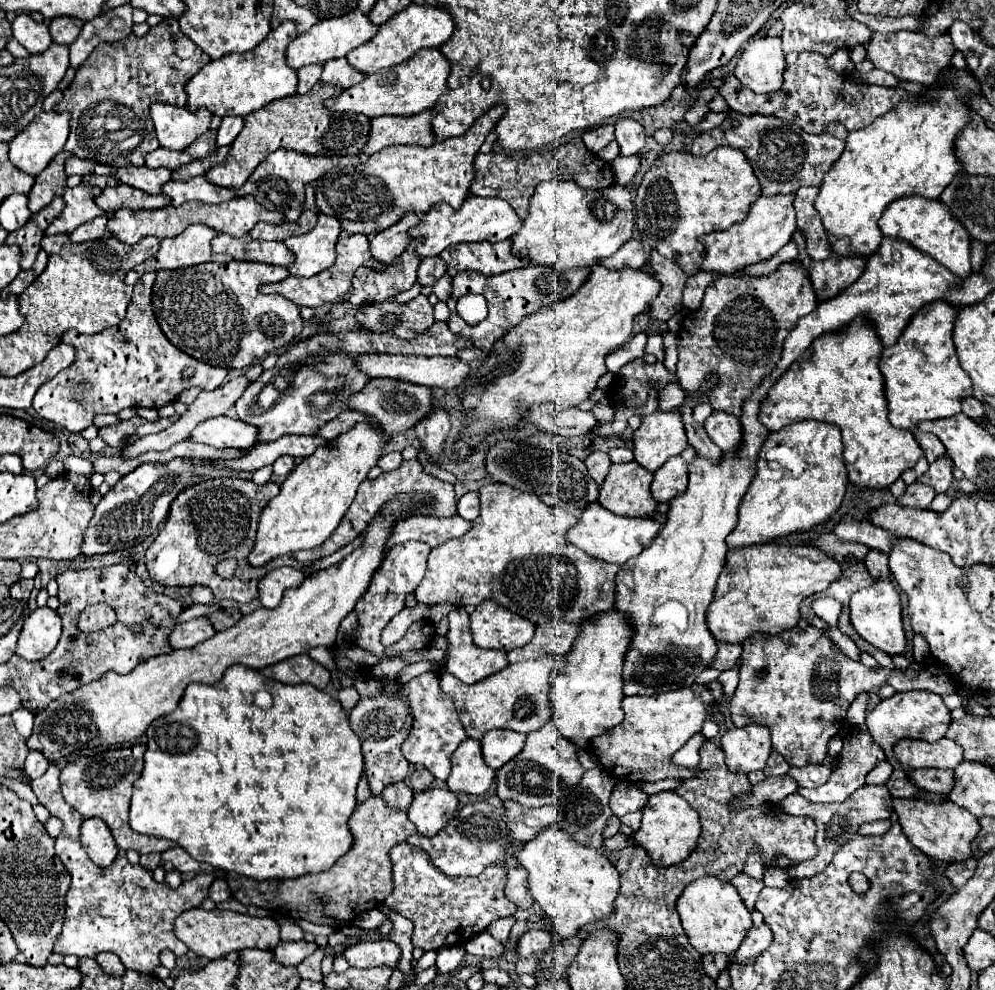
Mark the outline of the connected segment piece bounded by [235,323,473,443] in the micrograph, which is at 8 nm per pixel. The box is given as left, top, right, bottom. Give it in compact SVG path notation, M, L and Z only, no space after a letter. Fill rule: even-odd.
M435 323L429 331L417 335L411 341L397 339L393 335L369 333L365 329L347 329L341 333L319 333L307 341L299 341L289 351L285 351L277 365L269 371L263 371L261 379L249 385L249 389L235 403L237 415L241 421L259 427L259 441L275 441L283 435L315 435L327 421L337 417L347 409L347 399L361 391L369 381L365 373L355 369L355 355L359 353L401 353L401 355L443 355L457 357L461 349L471 349L471 341L463 341L455 337L447 323ZM277 379L287 379L287 387L283 389L283 397L263 415L253 415L253 405L257 403L257 395L269 383Z

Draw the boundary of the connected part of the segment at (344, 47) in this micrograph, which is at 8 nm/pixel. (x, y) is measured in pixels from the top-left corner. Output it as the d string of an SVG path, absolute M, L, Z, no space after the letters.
M353 11L347 13L343 17L335 17L335 19L323 19L319 23L315 23L309 31L305 31L303 35L297 35L289 47L287 47L287 65L291 69L301 69L305 65L311 63L327 63L331 59L339 59L345 57L351 49L367 43L375 33L377 33L377 25L373 25L369 21L367 15L363 15L361 11Z

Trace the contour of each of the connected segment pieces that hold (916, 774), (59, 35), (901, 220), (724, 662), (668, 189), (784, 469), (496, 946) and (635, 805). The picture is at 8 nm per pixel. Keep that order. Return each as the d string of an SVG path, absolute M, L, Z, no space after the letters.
M913 769L909 771L911 781L925 791L947 795L955 785L955 775L951 769Z
M57 17L55 21L49 23L49 31L55 43L61 45L71 45L77 35L81 33L85 21L75 21L75 17Z
M903 197L899 201L893 201L879 219L879 229L885 237L891 239L903 239L921 253L933 257L937 263L947 267L957 277L969 277L971 275L971 263L969 263L969 233L959 221L947 211L943 203L937 199L923 199L923 197Z
M717 643L719 645L719 653L715 655L715 661L711 661L711 669L717 669L717 671L727 671L727 669L733 669L737 665L737 659L741 655L741 645L735 643L735 645L727 645L727 643Z
M733 147L713 149L705 157L695 157L689 153L665 153L653 167L645 173L641 187L635 197L635 227L641 233L641 241L651 249L657 249L663 257L675 261L687 275L695 275L703 263L703 243L697 239L705 233L729 229L733 223L745 219L749 205L761 195L757 177L753 175L747 157Z
M799 421L797 425L791 425L787 429L773 431L763 441L761 451L757 455L757 475L741 501L739 523L727 537L727 551L751 547L757 543L761 545L779 537L809 531L815 525L825 523L839 509L845 489L847 489L847 469L843 463L843 443L839 427L821 421Z
M487 931L471 937L465 943L465 951L475 955L475 957L483 957L483 959L501 959L505 953L503 945L499 941L495 941Z
M619 781L611 793L611 811L615 815L627 815L631 811L641 811L647 805L649 795L643 793L637 785Z

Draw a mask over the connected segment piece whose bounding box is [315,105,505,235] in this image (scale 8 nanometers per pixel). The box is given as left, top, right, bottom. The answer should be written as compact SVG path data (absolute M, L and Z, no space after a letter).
M503 105L485 111L459 137L437 141L431 147L387 147L371 155L367 163L335 167L315 181L317 209L339 219L341 229L349 235L373 235L397 223L405 213L427 213L433 205L445 201L459 209L469 195L469 185L475 177L473 159L489 131L505 113Z

